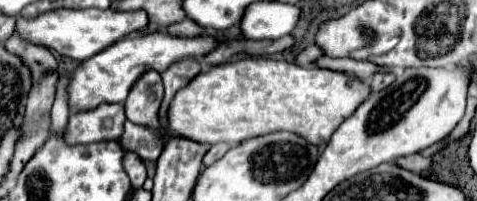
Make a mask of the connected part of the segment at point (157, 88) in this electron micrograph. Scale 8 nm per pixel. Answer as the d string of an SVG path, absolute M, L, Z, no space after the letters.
M157 72L143 74L135 86L131 88L127 100L125 100L125 114L127 120L133 124L145 126L153 132L159 132L159 106L163 100L163 82Z

